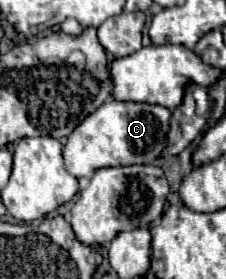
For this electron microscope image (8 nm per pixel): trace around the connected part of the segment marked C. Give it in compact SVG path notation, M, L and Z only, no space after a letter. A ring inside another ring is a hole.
M108 99L90 117L86 117L64 145L64 165L74 177L90 179L100 167L148 165L160 159L166 149L172 111L162 105Z

